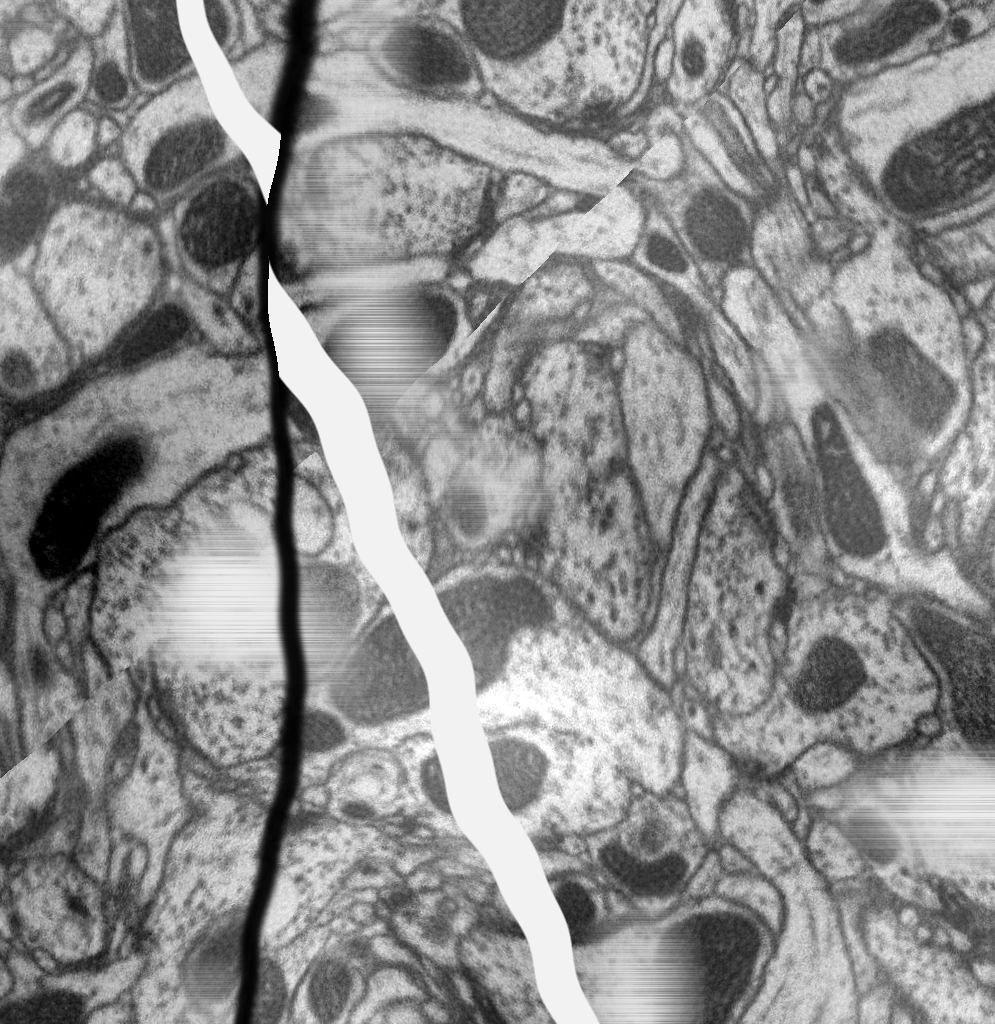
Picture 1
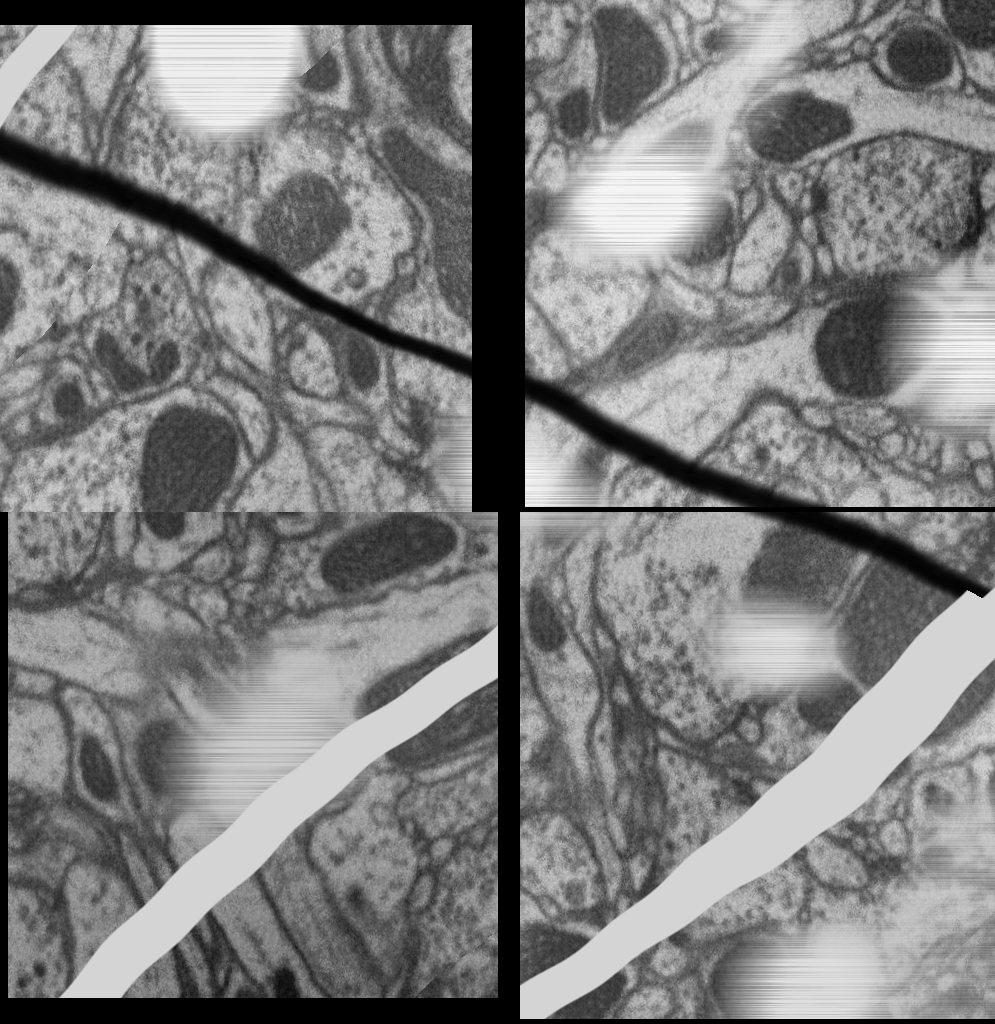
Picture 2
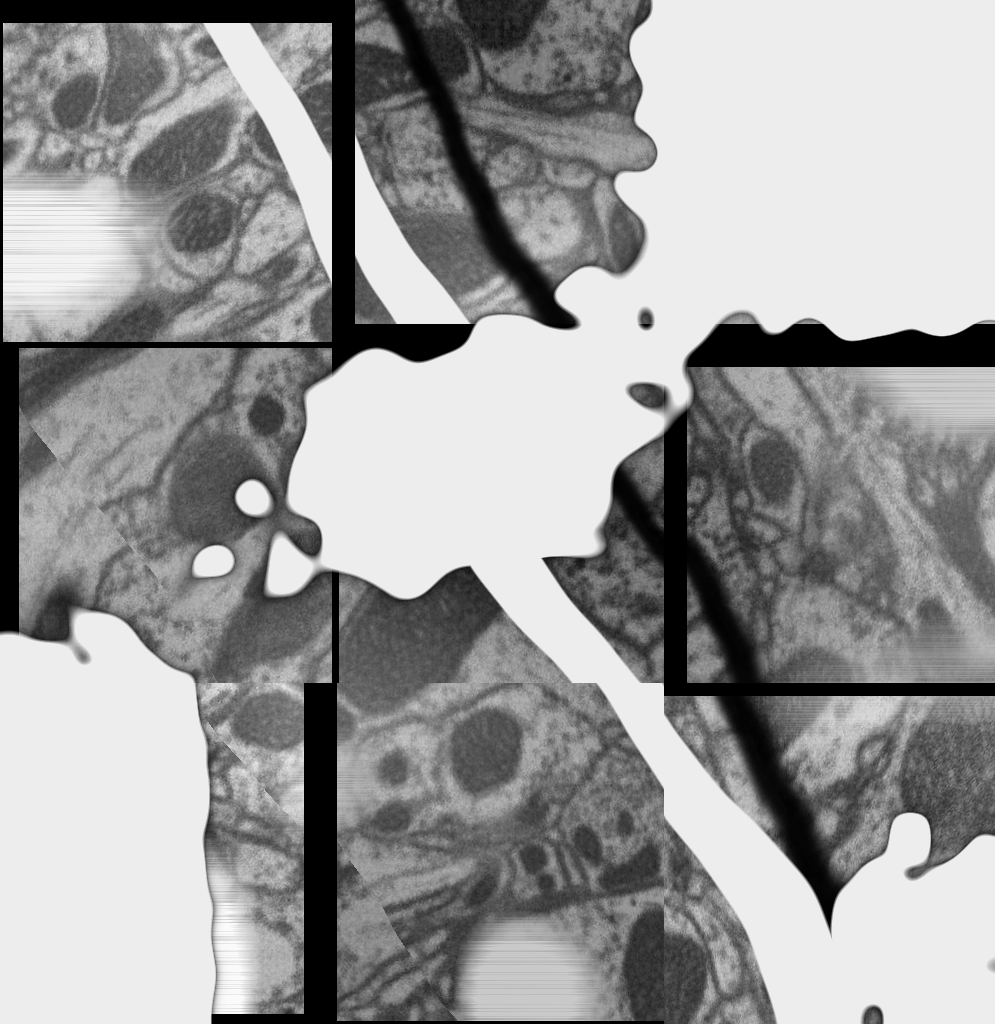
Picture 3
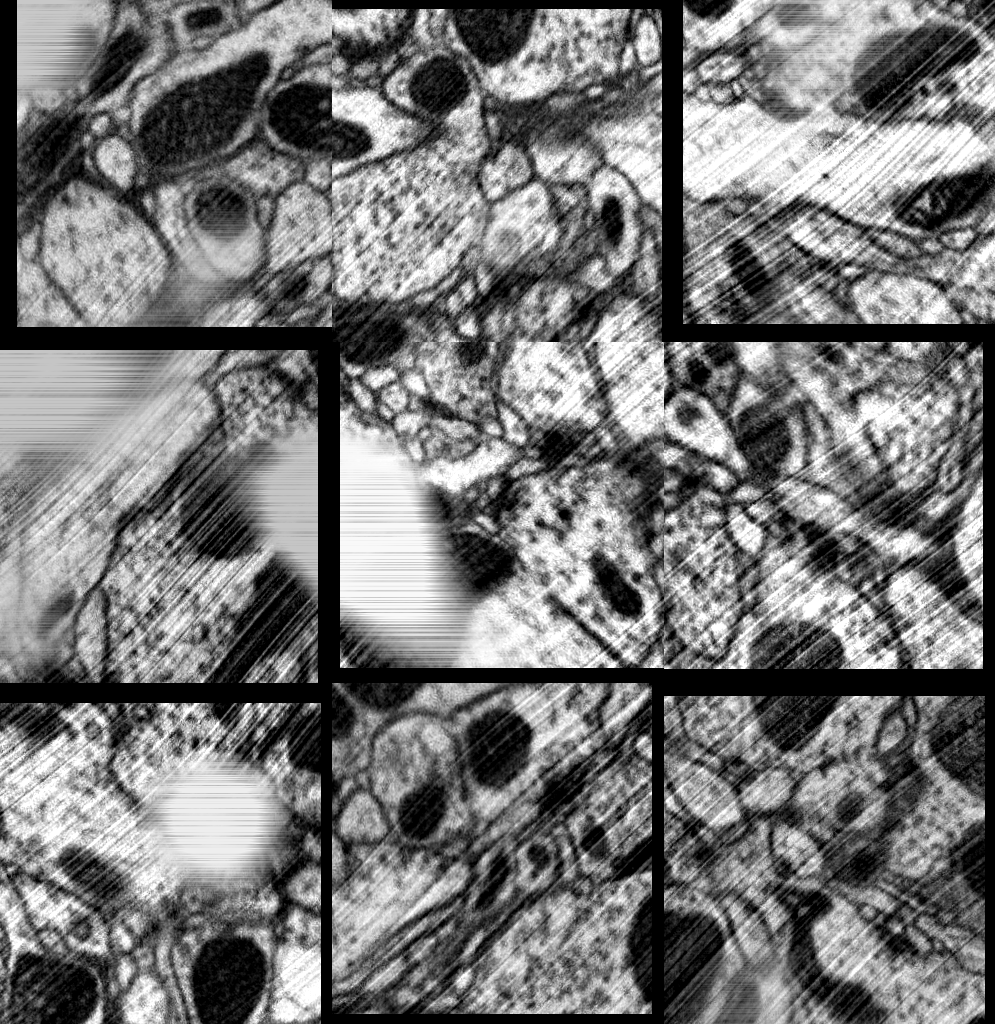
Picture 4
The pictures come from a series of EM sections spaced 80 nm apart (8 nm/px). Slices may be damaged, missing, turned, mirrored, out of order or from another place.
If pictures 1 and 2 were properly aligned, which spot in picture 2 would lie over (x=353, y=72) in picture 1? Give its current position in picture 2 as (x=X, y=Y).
(x=860, y=80)

